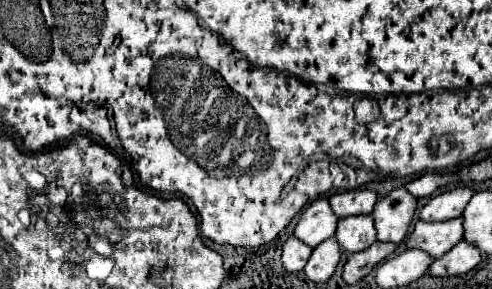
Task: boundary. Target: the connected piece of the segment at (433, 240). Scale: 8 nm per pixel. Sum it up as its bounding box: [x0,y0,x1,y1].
[407,218,463,258]

